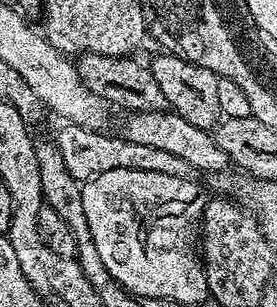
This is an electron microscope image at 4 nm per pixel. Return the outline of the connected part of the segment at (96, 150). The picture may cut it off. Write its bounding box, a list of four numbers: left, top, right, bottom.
[53,124,192,184]

